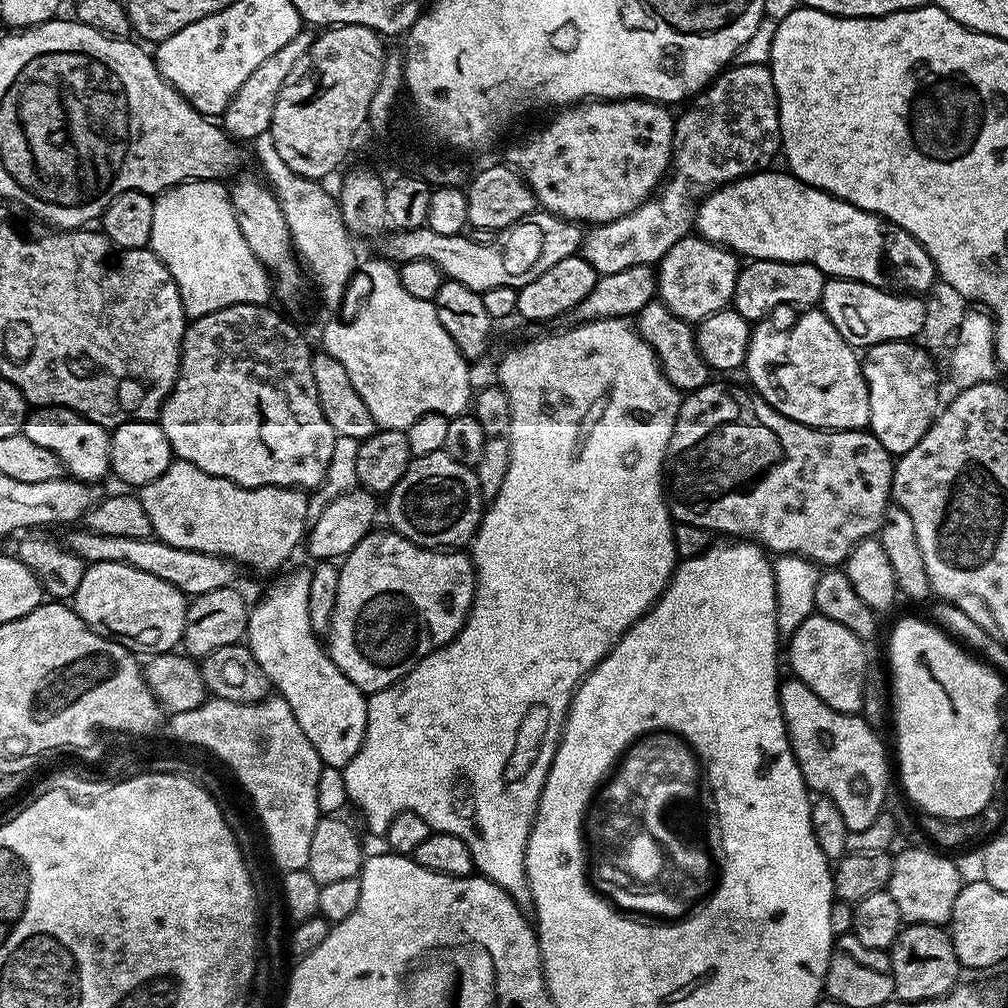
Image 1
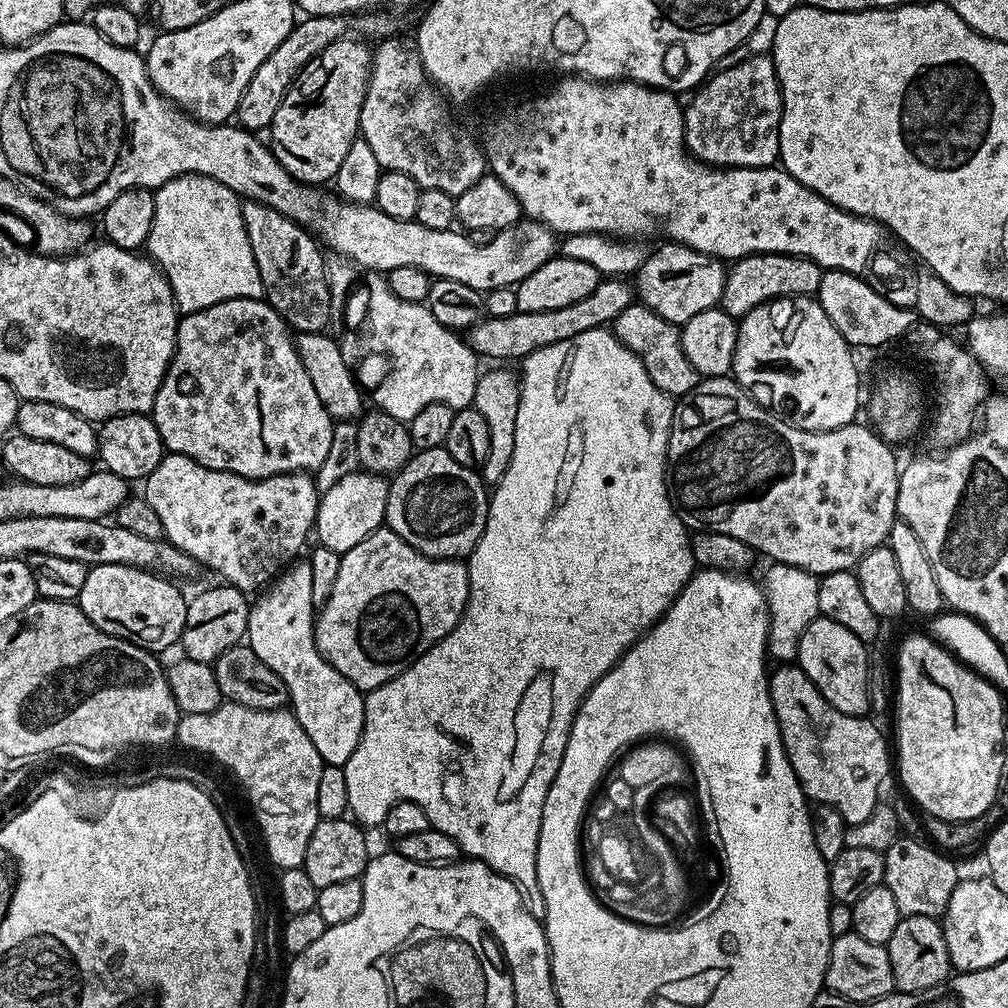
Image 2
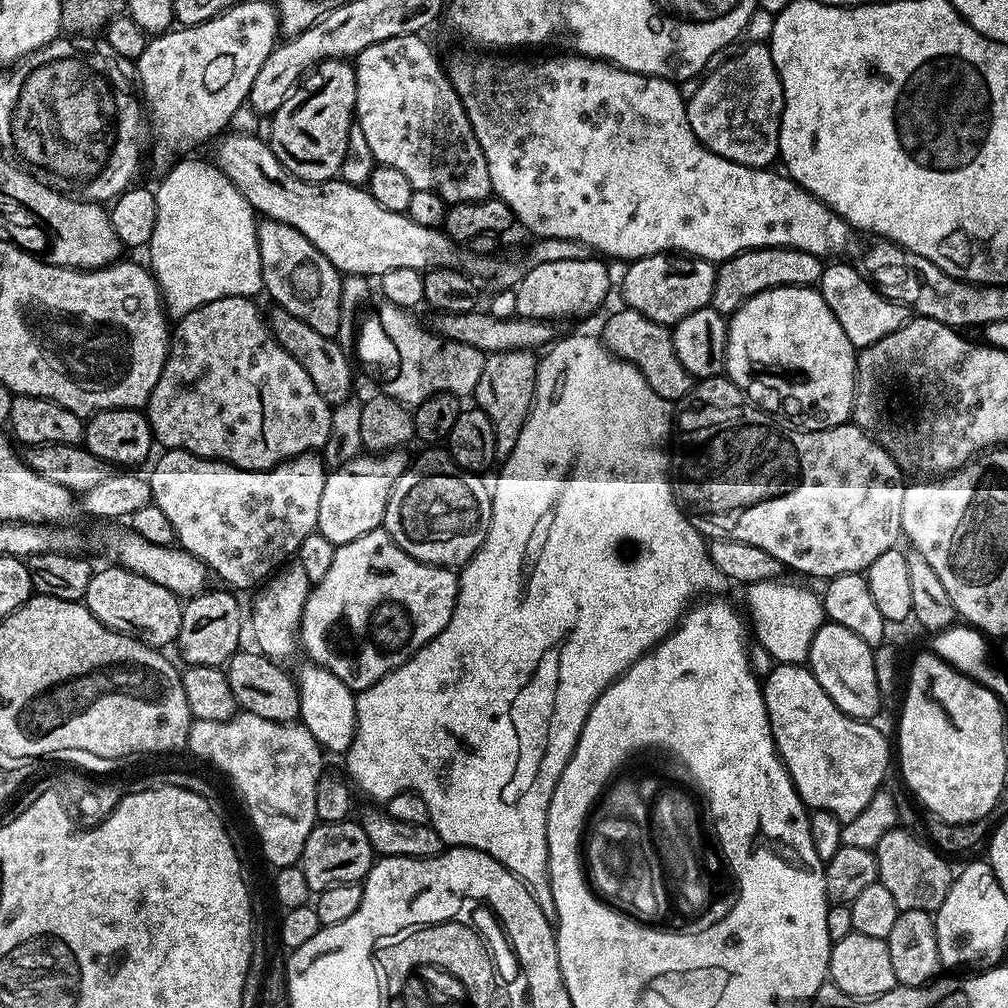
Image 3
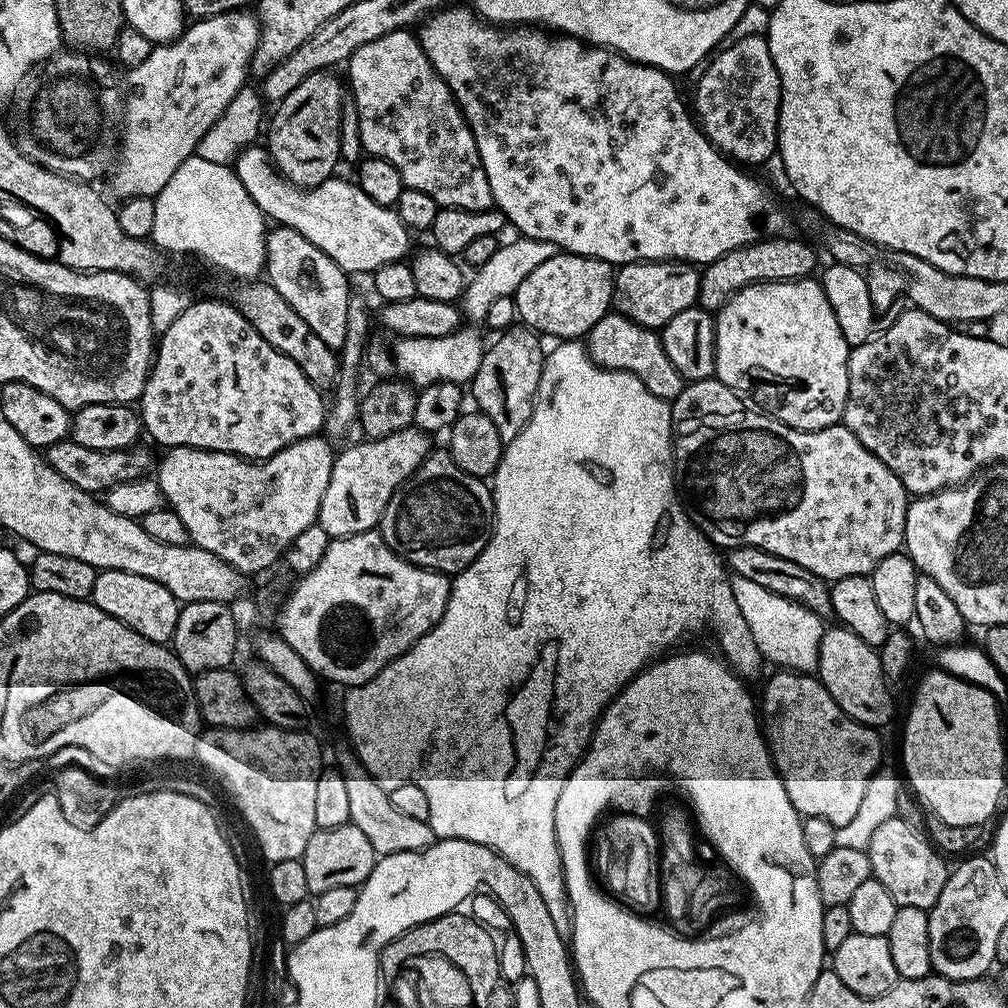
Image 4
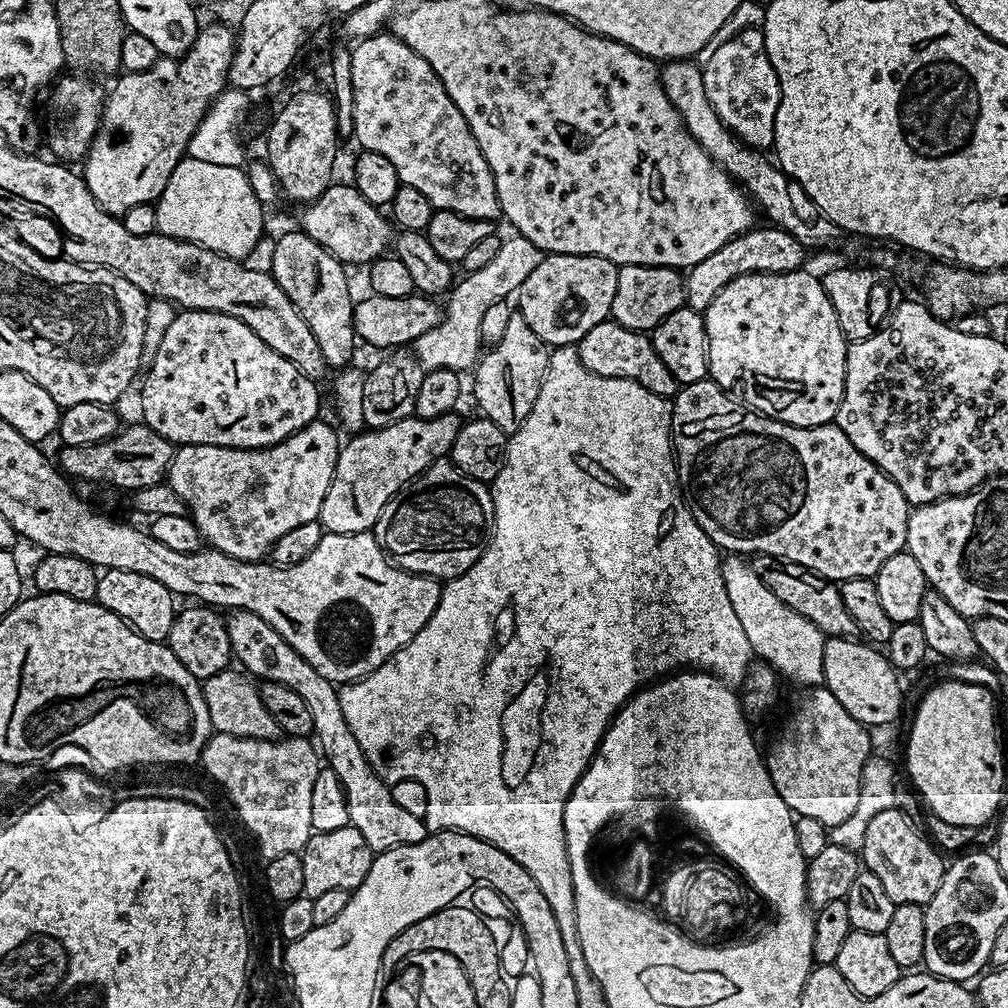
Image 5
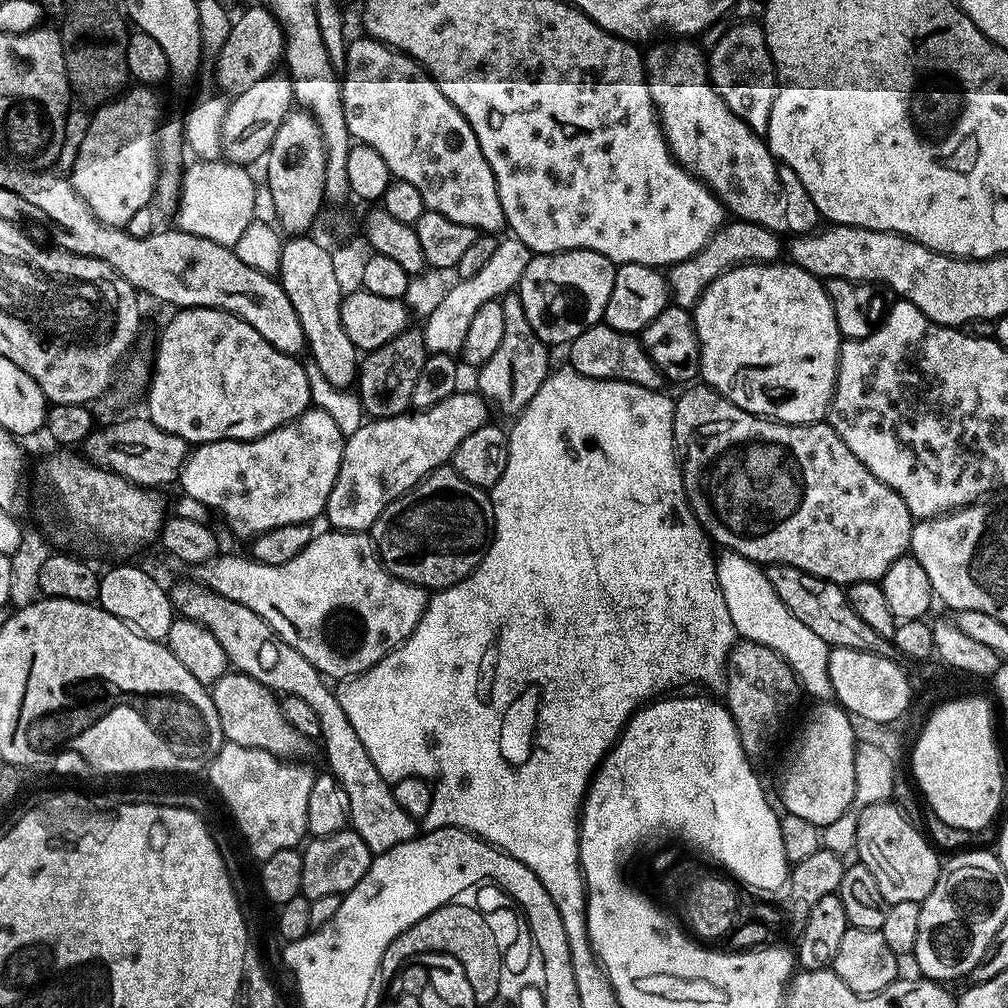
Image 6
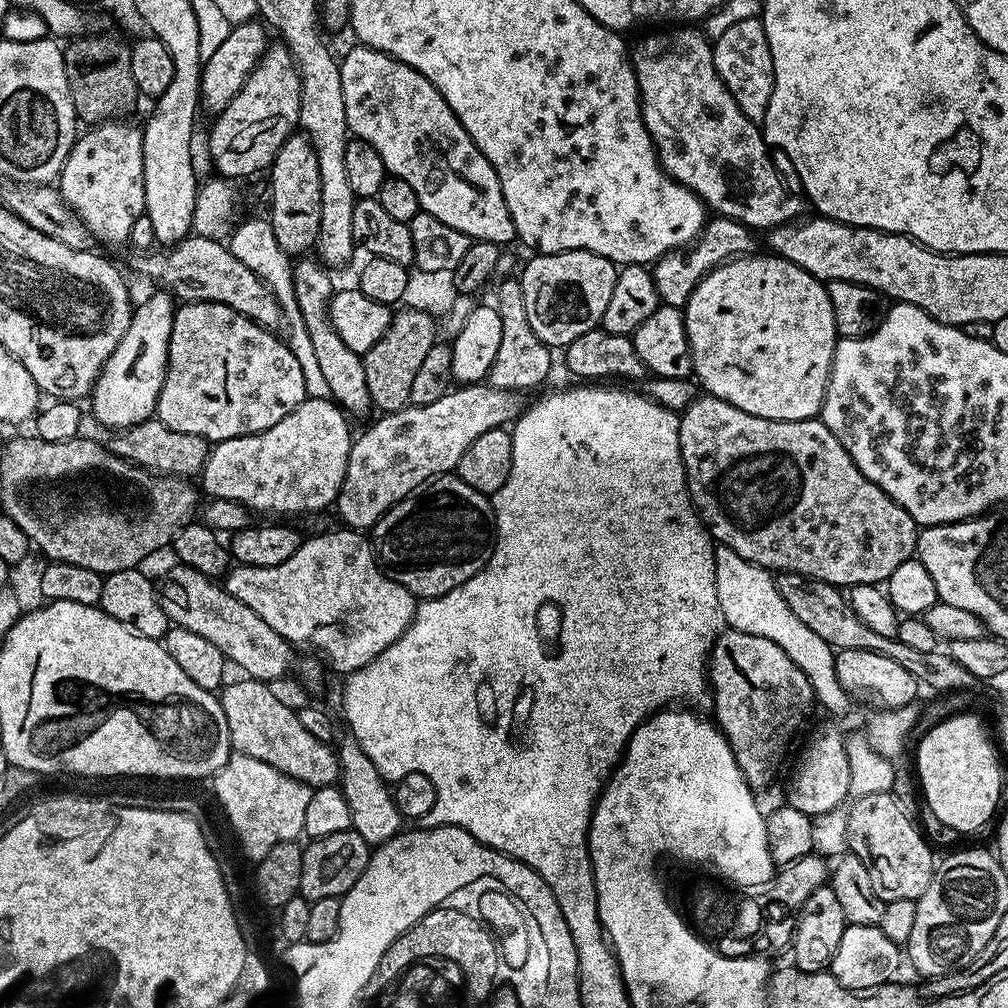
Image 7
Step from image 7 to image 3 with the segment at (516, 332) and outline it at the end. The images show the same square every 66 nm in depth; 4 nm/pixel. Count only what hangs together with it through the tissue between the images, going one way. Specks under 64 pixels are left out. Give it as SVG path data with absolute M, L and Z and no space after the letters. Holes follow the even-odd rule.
M525 348L493 352L484 361L482 378L478 378L474 393L474 404L475 407L481 408L494 426L497 457L506 458L512 453L518 442L518 434L522 434L522 426L532 413L532 400L536 397L537 363L537 353L528 352Z

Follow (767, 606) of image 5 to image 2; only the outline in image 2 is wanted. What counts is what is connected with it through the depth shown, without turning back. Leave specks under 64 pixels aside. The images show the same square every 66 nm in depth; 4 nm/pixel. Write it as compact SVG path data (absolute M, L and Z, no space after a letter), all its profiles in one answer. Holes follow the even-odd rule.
M775 562L767 565L764 572L762 587L764 597L768 603L768 651L767 655L776 659L776 662L795 661L798 654L798 642L816 617L820 615L818 610L818 586L819 579L811 572L802 570L798 566L778 564Z

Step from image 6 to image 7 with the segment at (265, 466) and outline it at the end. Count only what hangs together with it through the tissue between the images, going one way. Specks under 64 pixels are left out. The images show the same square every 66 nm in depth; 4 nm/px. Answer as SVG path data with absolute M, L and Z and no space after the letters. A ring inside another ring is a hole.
M323 396L305 398L282 422L274 422L266 430L213 443L198 480L204 483L209 497L236 502L256 514L265 512L268 518L292 518L288 516L331 509L346 478L346 462L354 439L348 423L349 417L335 400Z

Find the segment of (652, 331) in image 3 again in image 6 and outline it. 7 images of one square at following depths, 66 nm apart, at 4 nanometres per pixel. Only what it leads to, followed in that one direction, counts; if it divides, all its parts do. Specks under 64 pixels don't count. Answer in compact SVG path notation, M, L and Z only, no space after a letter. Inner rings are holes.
M603 322L590 326L578 334L571 344L567 345L567 363L572 371L582 374L586 378L595 380L621 380L630 382L634 386L654 388L657 390L665 387L664 375L654 366L650 354L646 354L644 344L630 332L619 332Z

